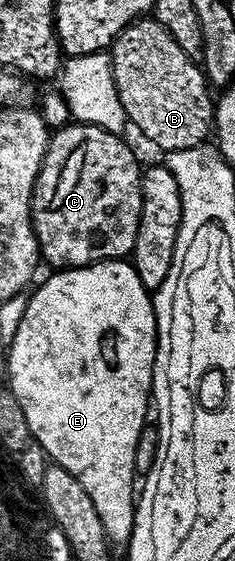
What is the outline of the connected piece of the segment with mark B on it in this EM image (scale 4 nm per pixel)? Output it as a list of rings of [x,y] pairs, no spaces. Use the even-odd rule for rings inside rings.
[[[154,19],[132,21],[115,38],[109,49],[113,83],[121,99],[128,122],[136,125],[157,148],[162,151],[188,149],[204,144],[212,136],[215,120],[213,93],[209,88],[207,74],[197,64],[196,58],[185,55],[181,46],[173,40],[173,35],[161,27]]]

